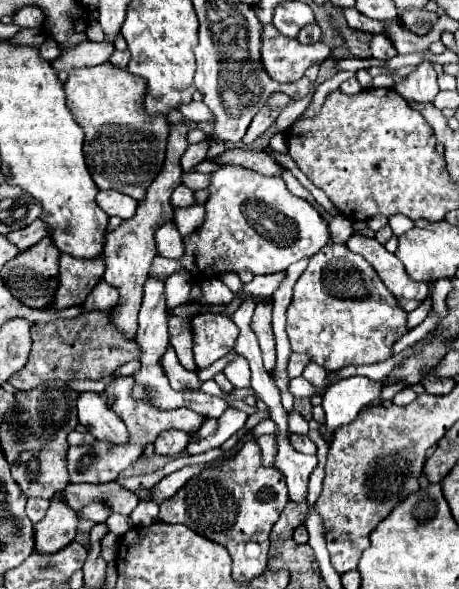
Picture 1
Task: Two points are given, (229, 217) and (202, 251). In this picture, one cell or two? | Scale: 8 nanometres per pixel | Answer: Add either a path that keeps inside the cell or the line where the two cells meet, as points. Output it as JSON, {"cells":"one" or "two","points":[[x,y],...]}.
{"cells":"one","points":[[207,245]]}

